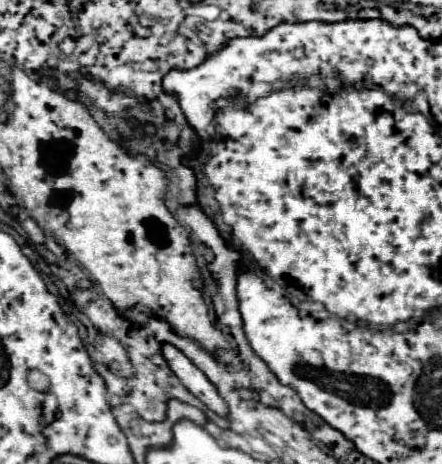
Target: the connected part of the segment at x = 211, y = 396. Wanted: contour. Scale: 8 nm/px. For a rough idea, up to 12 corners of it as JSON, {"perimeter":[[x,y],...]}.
{"perimeter":[[172,344],[160,346],[168,368],[212,412],[228,408],[214,384]]}

